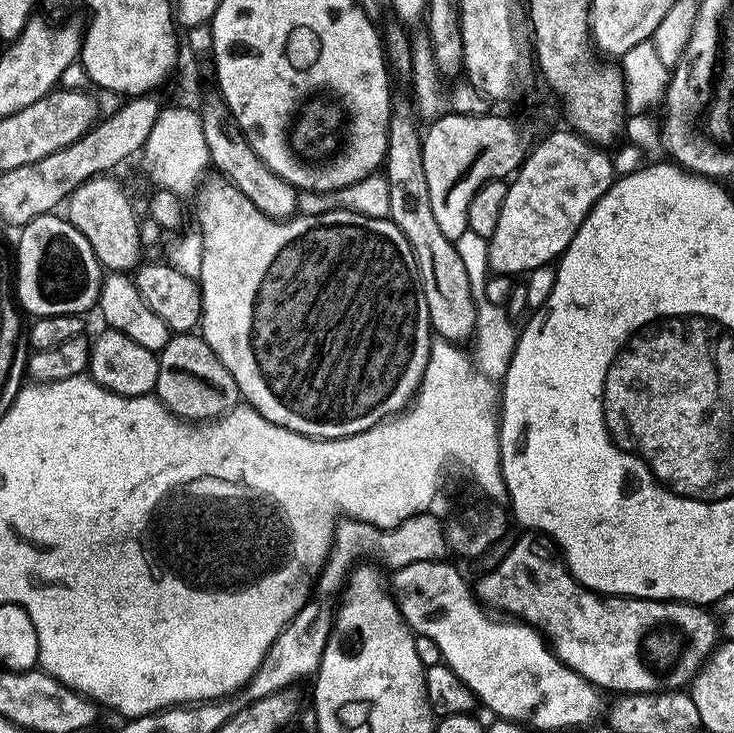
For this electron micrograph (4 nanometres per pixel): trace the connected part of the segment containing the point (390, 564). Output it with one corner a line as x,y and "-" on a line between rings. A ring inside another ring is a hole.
421,514
414,518
406,518
392,528
379,528
361,520
351,520
346,524
341,519
336,526
332,553
328,556
319,579
316,580
315,591
339,593
345,587
352,570
365,562
371,562
384,570
395,570
402,566
410,566
410,562
444,560
450,552
446,528
442,520
440,524
439,518
432,515

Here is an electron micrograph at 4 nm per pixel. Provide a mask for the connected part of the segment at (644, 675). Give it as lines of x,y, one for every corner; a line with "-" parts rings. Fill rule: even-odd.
520,535
524,536
517,538
516,545
501,558
500,565
474,584
474,596
481,605
497,608
500,611
497,613
507,614
536,629
566,667
577,672
582,679
589,680
597,689
605,688
611,694
674,692
691,685
693,676
718,644
718,624
711,611
699,604
682,604
678,600
602,596
583,588
573,578
556,545
547,536

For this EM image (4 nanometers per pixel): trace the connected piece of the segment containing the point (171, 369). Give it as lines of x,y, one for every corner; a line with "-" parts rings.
176,334
172,341
159,352
158,382
155,395
171,410
172,415
193,422
215,420
218,416
237,407
241,399
238,386
222,366
218,354
200,334

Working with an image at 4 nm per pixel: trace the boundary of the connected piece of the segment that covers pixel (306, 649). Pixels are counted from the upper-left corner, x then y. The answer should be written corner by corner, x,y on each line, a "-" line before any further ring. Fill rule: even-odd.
315,602
304,604
302,610
298,610
298,614
294,614
292,621
284,627
282,634
278,634
278,638
274,638
270,650
266,650
266,658
262,658
258,670
252,675
251,680
243,689
242,696
245,696
245,701
251,702
258,698
266,698
266,694
274,694
278,690
291,687
302,676
315,677
318,666
322,662
322,654
326,650
326,642
332,633
333,619
334,612
332,608
328,609
326,605
315,604

